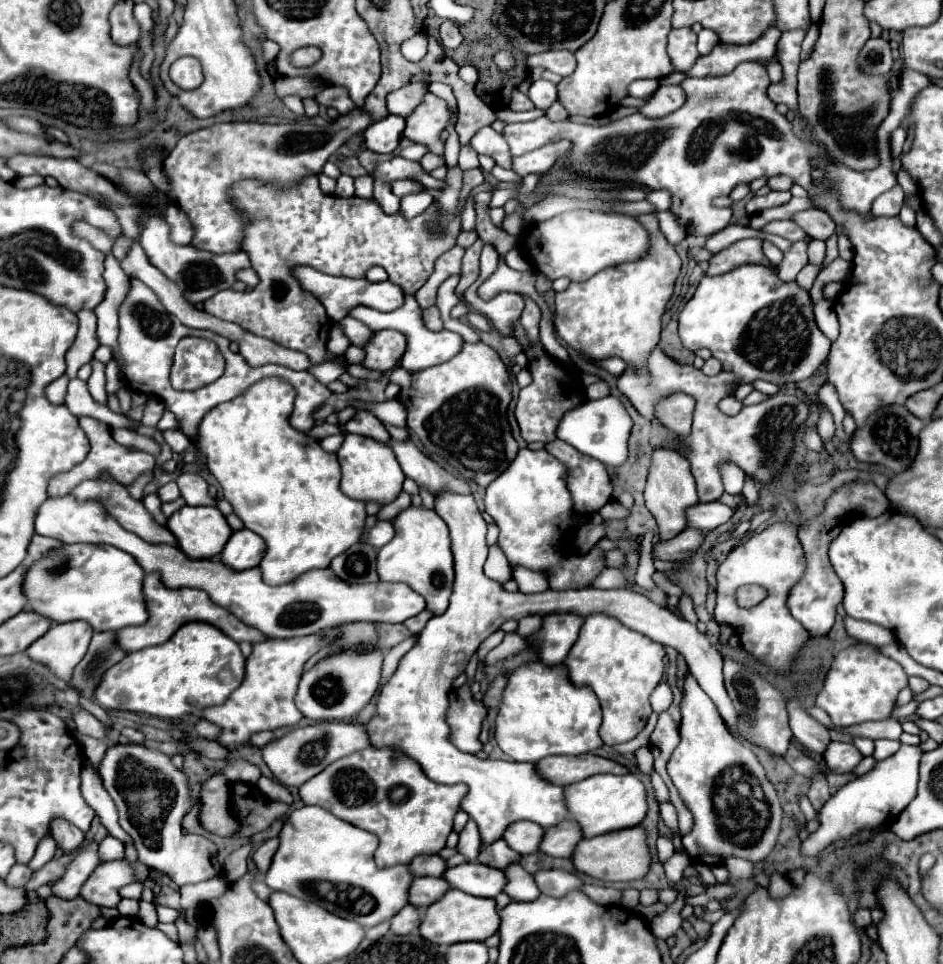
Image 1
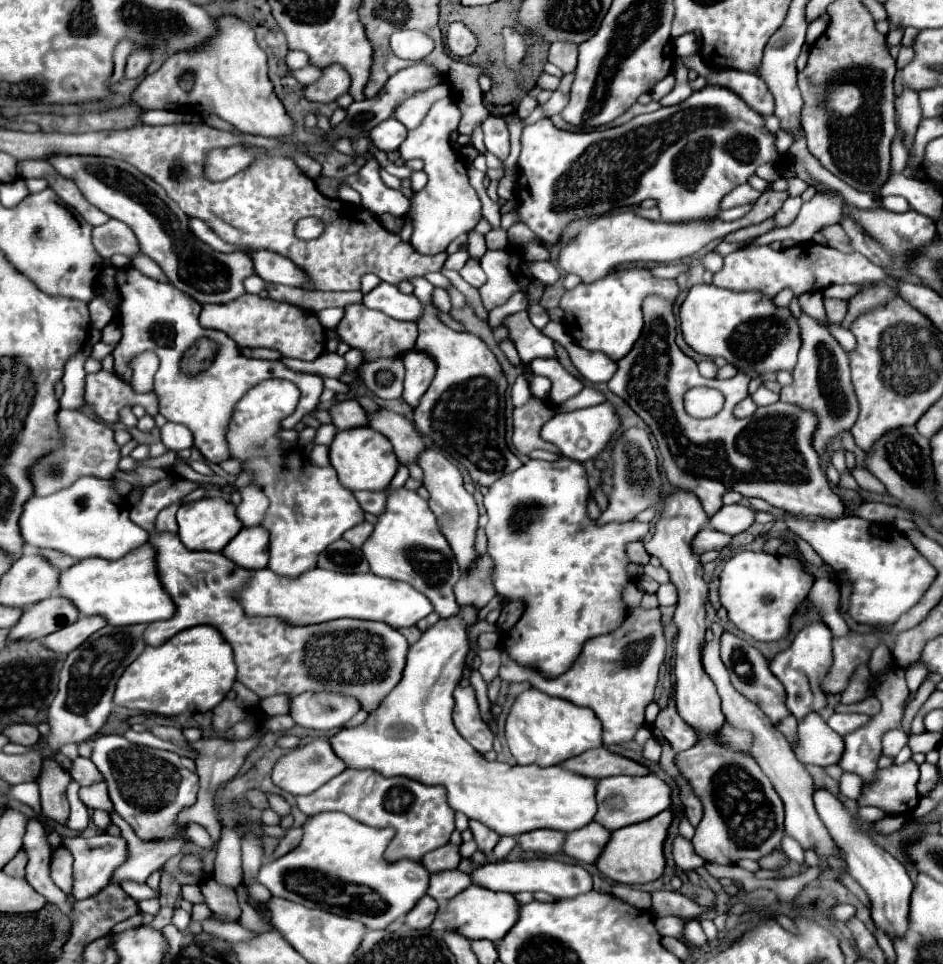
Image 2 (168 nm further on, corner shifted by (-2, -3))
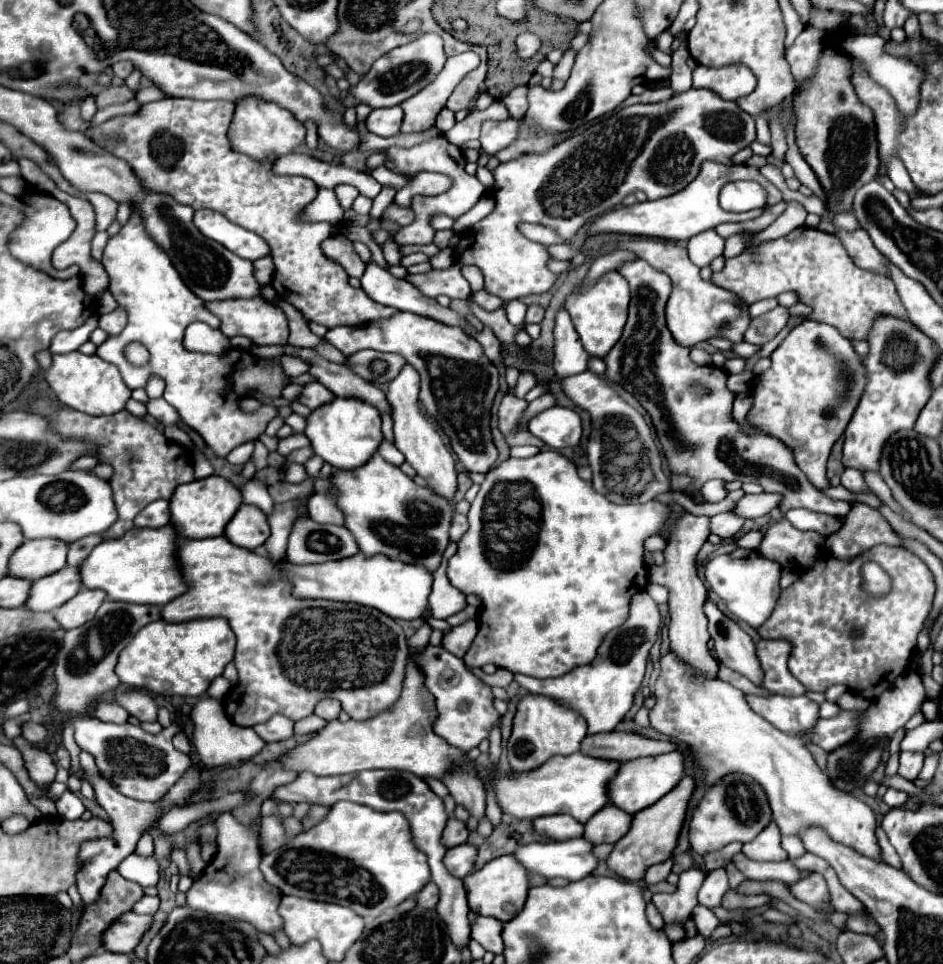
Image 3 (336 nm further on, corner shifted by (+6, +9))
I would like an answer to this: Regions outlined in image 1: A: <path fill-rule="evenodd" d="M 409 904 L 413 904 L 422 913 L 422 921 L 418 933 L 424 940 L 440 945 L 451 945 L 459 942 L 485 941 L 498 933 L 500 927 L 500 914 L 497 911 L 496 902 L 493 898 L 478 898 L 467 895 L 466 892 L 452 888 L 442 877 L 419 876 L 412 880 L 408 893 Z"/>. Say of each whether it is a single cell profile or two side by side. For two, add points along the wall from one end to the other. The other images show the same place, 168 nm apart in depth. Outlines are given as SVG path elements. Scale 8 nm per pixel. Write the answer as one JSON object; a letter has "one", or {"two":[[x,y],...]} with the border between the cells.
{"A":{"two":[[450,889],[435,901],[421,910]]}}

